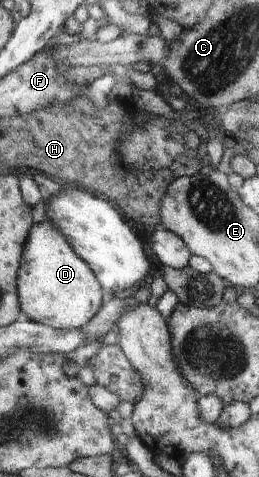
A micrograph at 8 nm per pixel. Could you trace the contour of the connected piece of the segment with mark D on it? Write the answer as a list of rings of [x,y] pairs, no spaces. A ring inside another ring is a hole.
[[[47,219],[31,225],[17,282],[21,313],[33,322],[55,330],[81,329],[101,308],[103,290],[97,277],[90,266],[75,254],[64,234]]]

